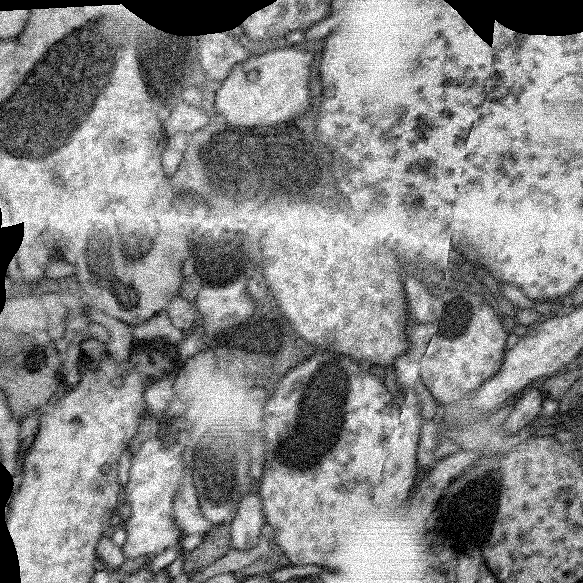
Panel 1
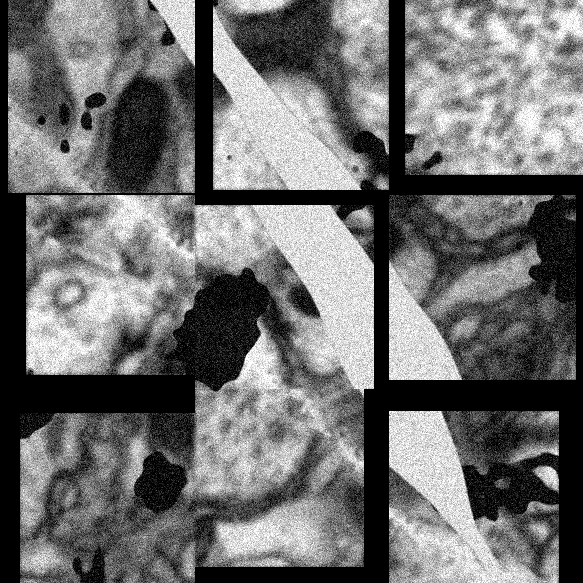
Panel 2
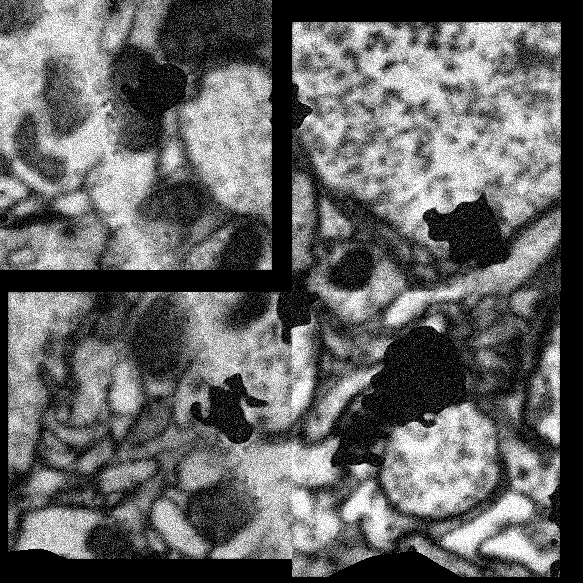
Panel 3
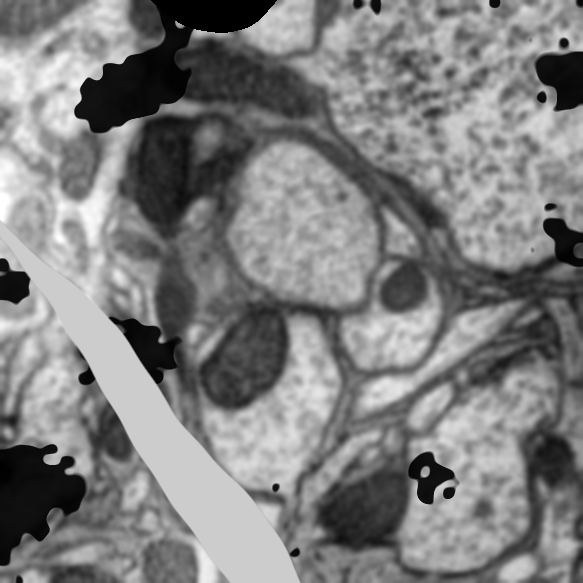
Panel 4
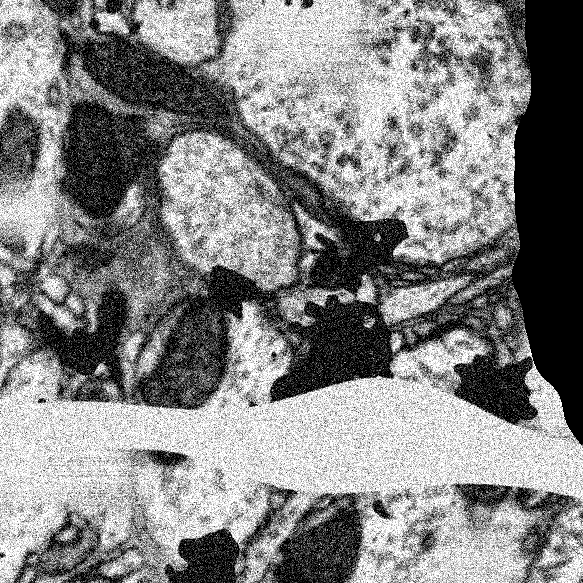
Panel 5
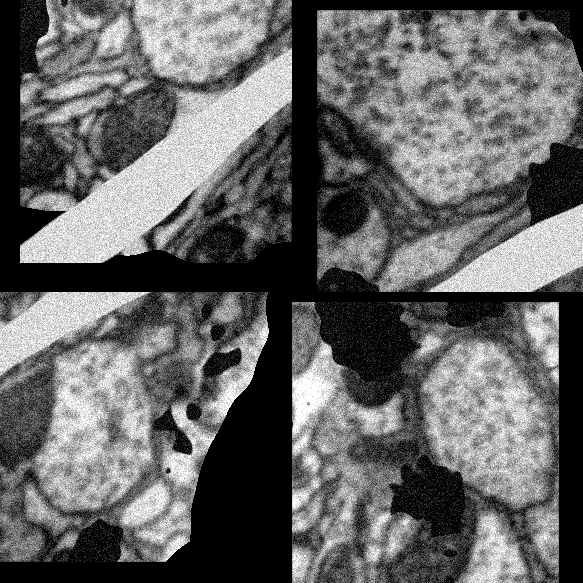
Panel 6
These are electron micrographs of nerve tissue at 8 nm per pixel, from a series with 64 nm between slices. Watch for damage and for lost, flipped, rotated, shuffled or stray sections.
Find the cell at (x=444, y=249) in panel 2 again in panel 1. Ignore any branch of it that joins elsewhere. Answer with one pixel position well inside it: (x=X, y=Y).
(x=527, y=317)

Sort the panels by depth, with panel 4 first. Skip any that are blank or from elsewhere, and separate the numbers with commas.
4, 5, 6, 1, 3, 2

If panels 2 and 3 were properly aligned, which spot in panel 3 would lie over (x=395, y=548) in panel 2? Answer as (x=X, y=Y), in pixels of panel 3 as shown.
(x=398, y=440)

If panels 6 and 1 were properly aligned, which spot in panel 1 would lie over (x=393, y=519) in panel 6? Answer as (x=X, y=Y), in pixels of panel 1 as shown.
(x=268, y=402)

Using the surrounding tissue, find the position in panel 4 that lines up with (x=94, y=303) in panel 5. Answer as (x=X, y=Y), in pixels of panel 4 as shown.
(x=153, y=293)

